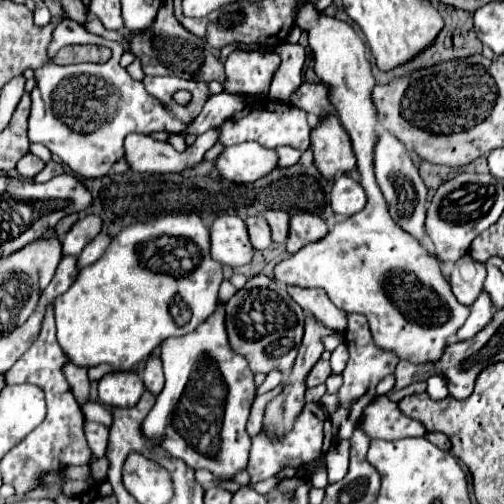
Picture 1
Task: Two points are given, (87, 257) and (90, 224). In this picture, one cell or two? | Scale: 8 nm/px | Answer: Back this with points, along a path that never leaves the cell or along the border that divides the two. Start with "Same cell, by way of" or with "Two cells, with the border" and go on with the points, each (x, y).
Two cells, with the border (77, 258), (81, 254), (81, 251), (83, 251), (83, 249), (93, 239), (96, 239), (103, 231)

